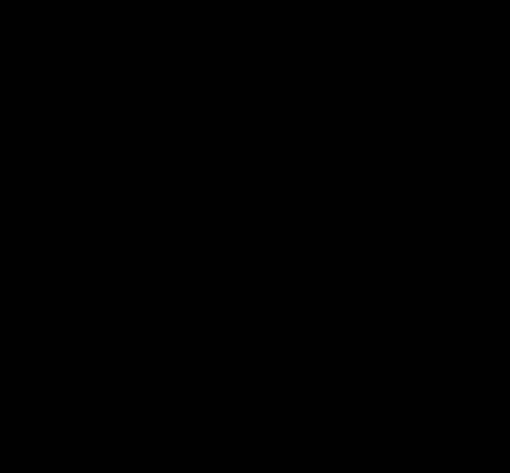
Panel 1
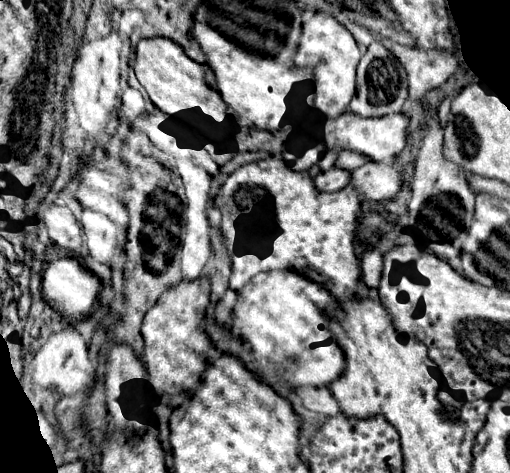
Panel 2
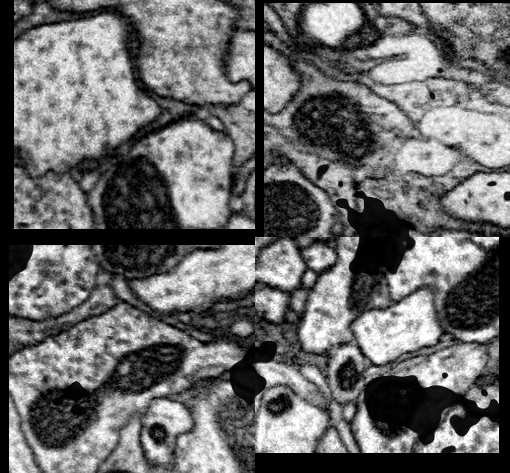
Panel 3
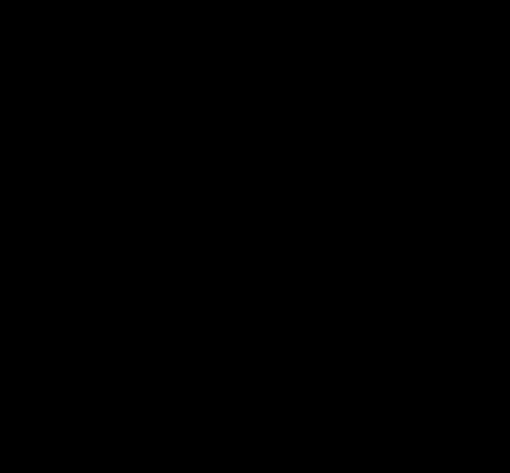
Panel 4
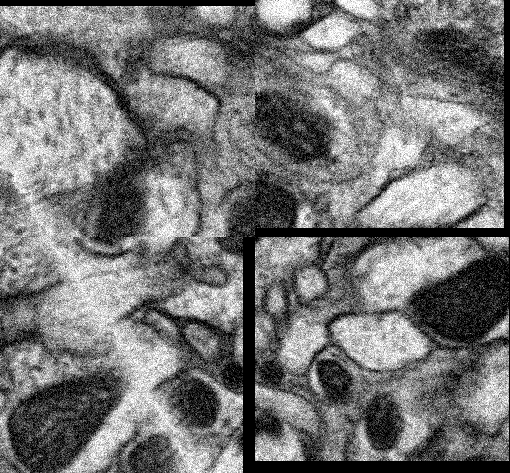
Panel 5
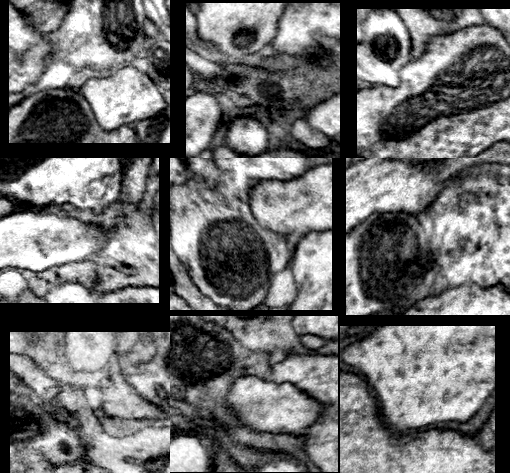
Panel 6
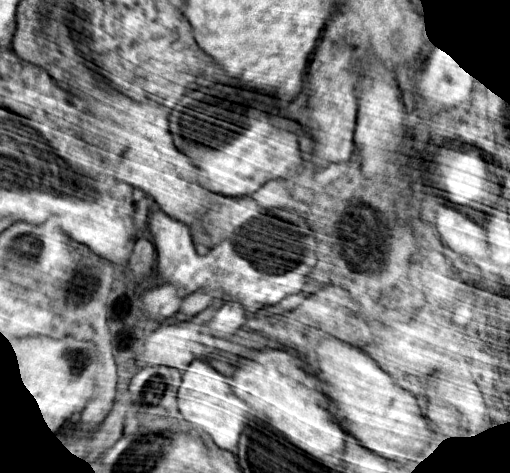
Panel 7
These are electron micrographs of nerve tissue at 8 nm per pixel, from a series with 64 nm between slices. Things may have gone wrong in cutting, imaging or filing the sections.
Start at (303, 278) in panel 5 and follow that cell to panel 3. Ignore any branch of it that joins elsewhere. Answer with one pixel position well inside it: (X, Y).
(320, 257)

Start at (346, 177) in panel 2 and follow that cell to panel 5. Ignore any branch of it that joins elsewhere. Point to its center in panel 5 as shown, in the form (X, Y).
(275, 306)

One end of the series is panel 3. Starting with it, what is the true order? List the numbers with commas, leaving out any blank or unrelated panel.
3, 6, 7, 5, 2

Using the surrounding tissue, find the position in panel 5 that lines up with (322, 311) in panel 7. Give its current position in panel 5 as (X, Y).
(347, 202)

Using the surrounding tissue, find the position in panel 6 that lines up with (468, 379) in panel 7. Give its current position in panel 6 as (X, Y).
(40, 352)

